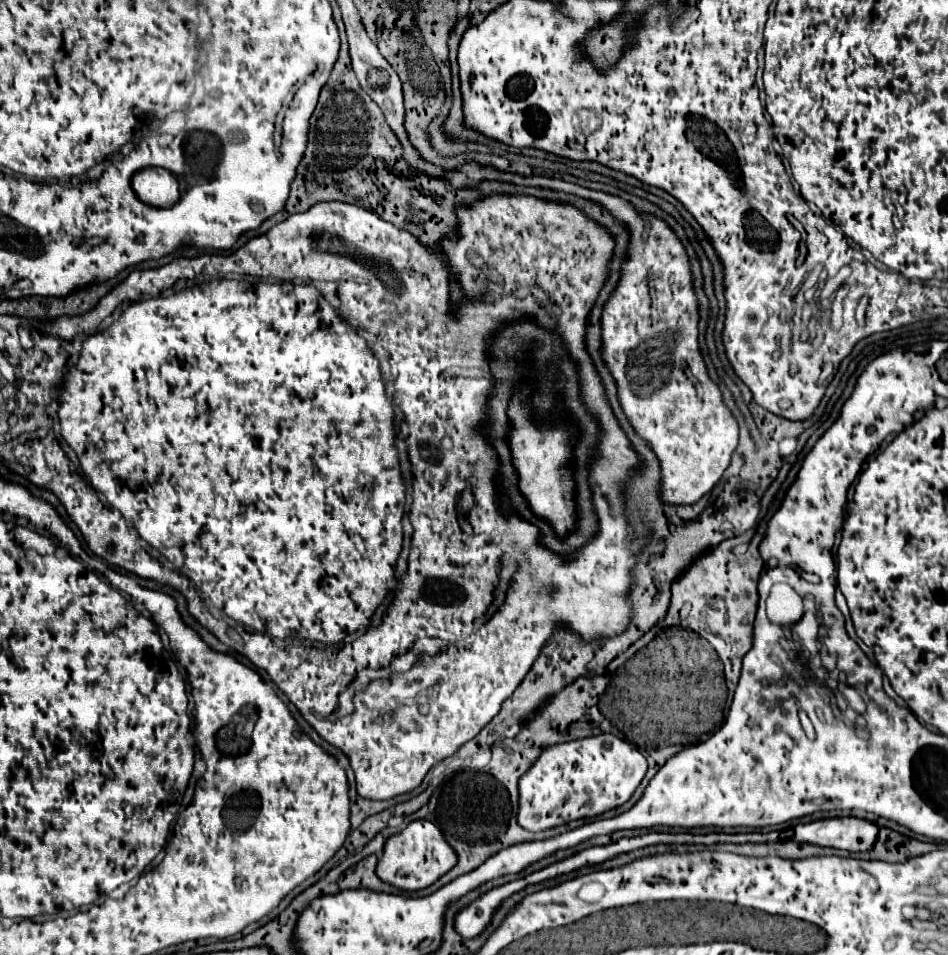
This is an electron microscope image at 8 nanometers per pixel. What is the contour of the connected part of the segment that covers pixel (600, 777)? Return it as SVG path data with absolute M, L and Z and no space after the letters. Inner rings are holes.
M612 733L548 747L520 779L518 823L536 833L574 819L598 817L626 803L644 779L646 769L644 755Z

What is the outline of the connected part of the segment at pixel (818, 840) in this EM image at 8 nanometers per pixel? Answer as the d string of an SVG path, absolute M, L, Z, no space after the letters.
M834 817L834 819L800 823L794 827L794 835L790 829L790 837L802 843L856 853L856 851L872 849L878 837L878 827L876 823L858 817Z

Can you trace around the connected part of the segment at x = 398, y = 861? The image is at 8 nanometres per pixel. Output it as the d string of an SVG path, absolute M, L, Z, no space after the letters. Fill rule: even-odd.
M418 819L418 821L412 821L404 831L392 835L386 841L376 873L386 883L392 883L400 889L416 891L416 889L432 885L438 877L448 873L454 865L456 865L456 853L444 841L440 829L436 829L436 825L432 825L430 821Z

